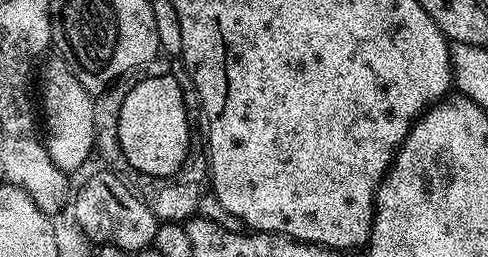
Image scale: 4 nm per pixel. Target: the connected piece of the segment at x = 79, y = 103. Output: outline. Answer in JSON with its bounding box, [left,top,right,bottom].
[38,56,95,172]

